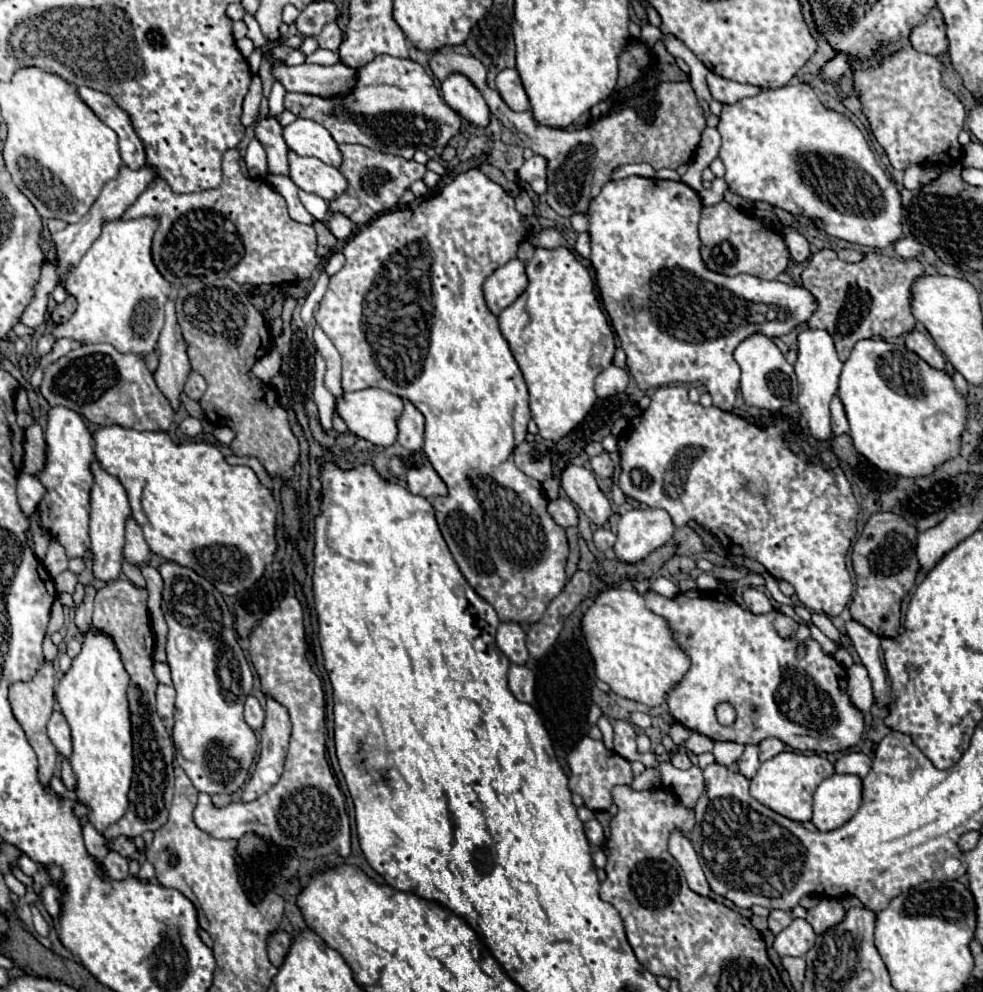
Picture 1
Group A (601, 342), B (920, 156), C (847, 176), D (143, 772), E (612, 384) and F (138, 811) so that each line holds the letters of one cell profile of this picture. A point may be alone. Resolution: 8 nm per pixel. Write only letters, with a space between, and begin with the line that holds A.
A
B
C
D F
E

